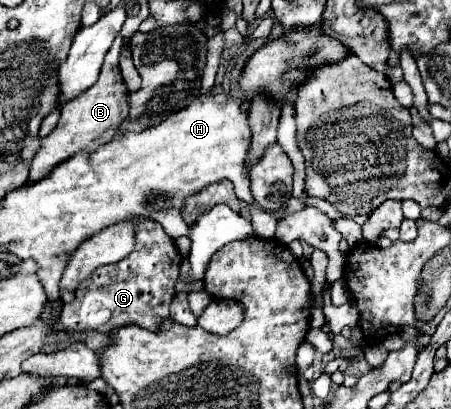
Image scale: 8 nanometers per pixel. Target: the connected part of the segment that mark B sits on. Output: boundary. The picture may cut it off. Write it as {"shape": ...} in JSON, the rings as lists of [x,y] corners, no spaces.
{"shape":[[[117,36],[111,50],[105,56],[97,84],[93,84],[93,88],[89,88],[89,92],[83,92],[77,100],[73,100],[73,104],[65,104],[65,108],[61,108],[61,118],[59,118],[55,130],[47,138],[41,140],[41,148],[33,156],[27,182],[43,180],[63,160],[69,160],[71,156],[75,156],[79,152],[87,152],[87,154],[95,152],[101,144],[109,142],[119,132],[119,126],[127,118],[127,112],[129,112],[129,104],[125,100],[127,88],[125,88],[125,82],[123,82],[121,70],[119,70],[121,50],[123,50],[123,38]]]}

